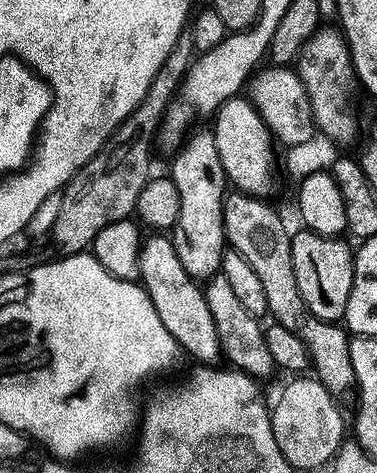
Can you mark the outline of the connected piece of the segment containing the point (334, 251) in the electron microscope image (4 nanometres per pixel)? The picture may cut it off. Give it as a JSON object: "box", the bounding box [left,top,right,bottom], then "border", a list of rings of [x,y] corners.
{"box":[293,234,354,322],"border":[[[314,234],[294,235],[293,265],[297,271],[297,285],[303,294],[303,302],[309,311],[320,320],[341,322],[353,289],[354,265],[351,263],[351,252],[341,238],[325,239]]]}

